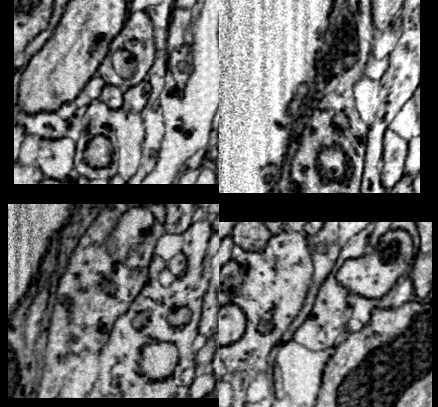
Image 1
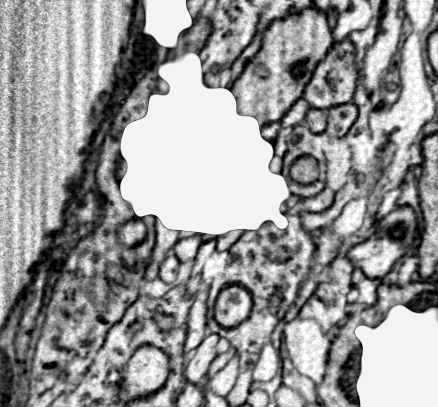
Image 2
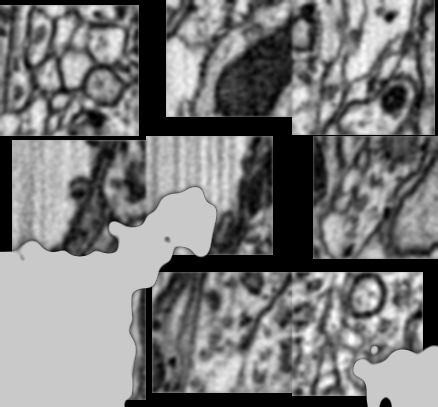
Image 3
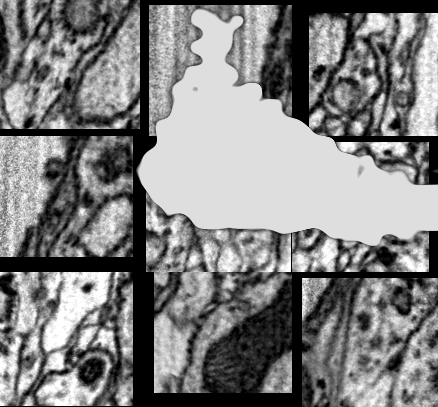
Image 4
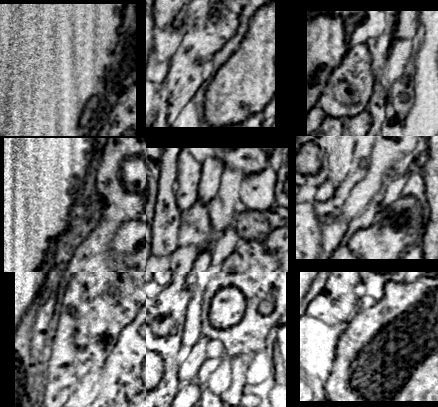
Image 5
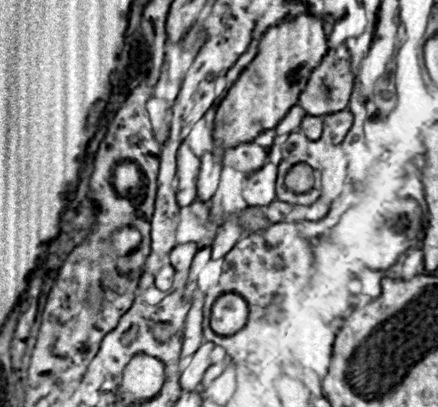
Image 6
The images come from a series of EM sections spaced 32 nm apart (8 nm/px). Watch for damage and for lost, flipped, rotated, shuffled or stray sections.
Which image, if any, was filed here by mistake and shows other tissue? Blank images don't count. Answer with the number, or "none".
none

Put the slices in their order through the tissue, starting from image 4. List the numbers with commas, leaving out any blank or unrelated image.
4, 3, 1, 5, 6, 2

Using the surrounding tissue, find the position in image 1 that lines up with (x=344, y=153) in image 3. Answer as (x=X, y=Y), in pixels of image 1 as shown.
(x=378, y=20)

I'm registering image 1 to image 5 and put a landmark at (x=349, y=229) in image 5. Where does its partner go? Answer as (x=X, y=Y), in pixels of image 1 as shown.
(x=338, y=260)

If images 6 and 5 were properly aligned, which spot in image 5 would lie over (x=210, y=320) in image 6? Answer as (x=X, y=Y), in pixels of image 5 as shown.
(x=208, y=313)

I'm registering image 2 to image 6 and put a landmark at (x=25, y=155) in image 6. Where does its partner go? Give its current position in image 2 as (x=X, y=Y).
(x=30, y=148)

